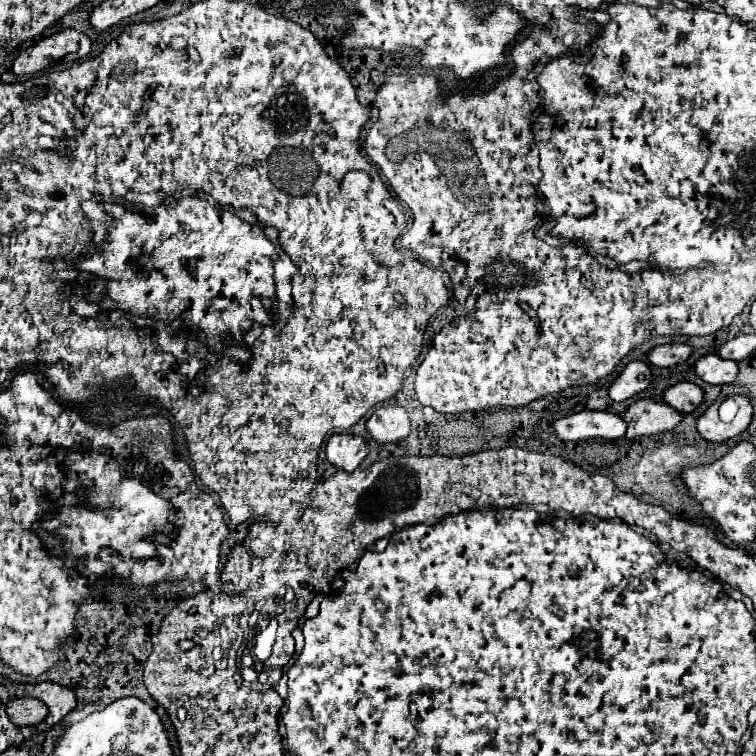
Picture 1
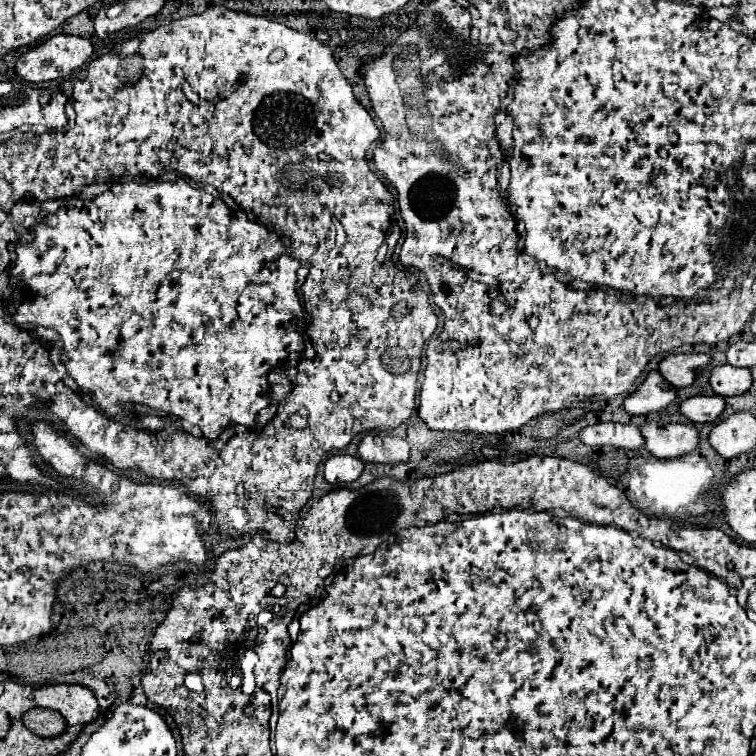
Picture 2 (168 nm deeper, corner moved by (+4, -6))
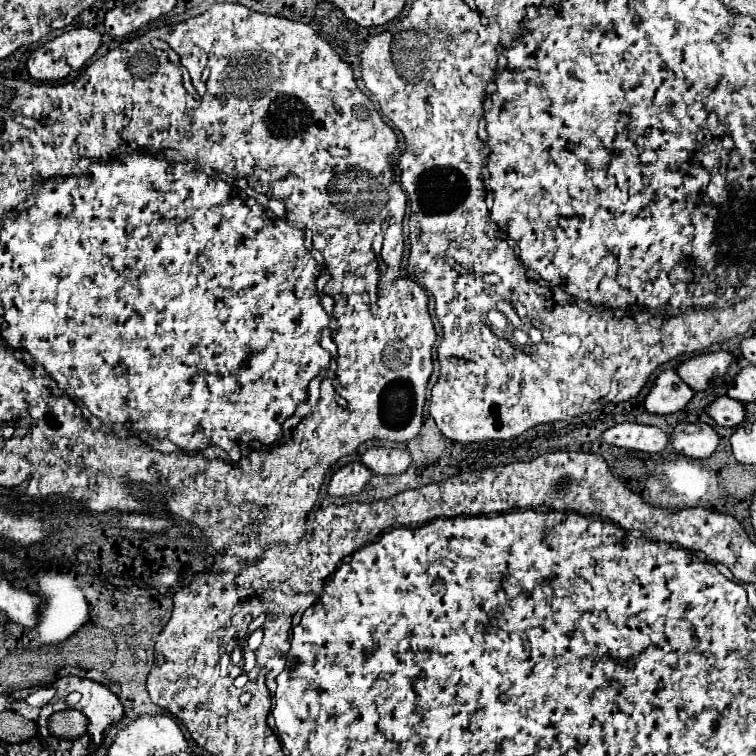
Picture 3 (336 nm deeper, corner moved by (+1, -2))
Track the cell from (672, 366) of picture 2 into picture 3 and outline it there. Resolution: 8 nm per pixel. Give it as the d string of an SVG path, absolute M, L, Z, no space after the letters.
M706 352L706 354L696 354L684 362L678 364L676 374L692 388L692 390L706 390L708 382L714 376L726 374L730 362L734 356L730 352Z

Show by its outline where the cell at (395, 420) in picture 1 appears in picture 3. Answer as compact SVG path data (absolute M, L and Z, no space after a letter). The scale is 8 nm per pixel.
M370 446L362 454L362 464L368 466L374 474L400 474L408 468L412 462L412 456L408 450L400 448L388 448L388 446Z

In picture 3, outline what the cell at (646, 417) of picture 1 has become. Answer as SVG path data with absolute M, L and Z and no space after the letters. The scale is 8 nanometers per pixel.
M678 424L670 434L670 446L676 454L702 460L708 458L716 446L720 436L708 424Z

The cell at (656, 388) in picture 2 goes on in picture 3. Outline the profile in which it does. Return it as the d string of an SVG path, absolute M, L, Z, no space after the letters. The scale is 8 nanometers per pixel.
M664 370L646 394L644 408L652 414L672 414L682 410L692 396L694 390L674 370Z

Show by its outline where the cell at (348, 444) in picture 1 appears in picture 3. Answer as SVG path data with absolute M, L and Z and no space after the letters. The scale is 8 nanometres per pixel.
M350 462L332 474L330 484L328 484L328 494L330 496L360 494L364 484L370 480L370 476L372 472L364 468L362 462Z

